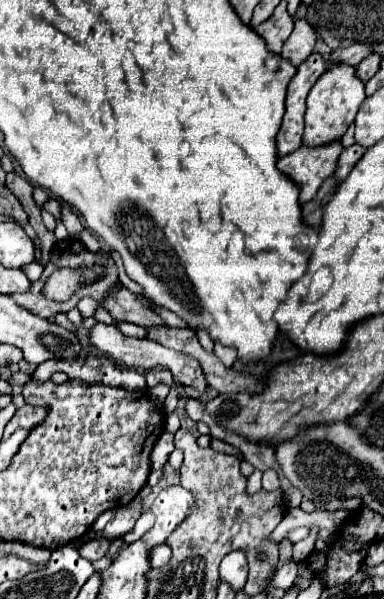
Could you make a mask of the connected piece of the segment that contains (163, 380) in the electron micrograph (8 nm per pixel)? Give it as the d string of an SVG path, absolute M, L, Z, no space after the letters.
M161 368L161 370L151 370L145 374L145 380L147 380L147 386L157 386L157 384L167 384L169 388L175 386L173 382L173 374L167 370L167 368Z

